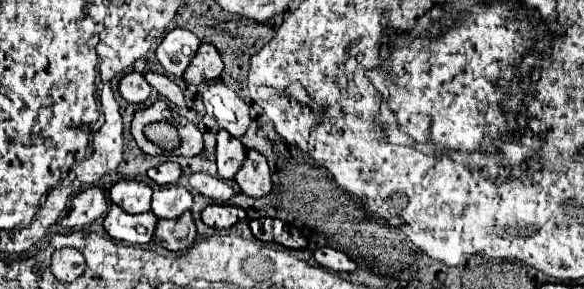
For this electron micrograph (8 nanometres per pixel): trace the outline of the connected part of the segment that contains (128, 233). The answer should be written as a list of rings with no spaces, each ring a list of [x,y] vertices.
[[[110,205],[104,217],[104,229],[116,241],[124,241],[132,245],[146,245],[154,237],[156,221],[158,217],[150,211],[140,213],[140,215],[130,215],[130,213],[124,213],[124,209],[120,209],[118,205]]]

